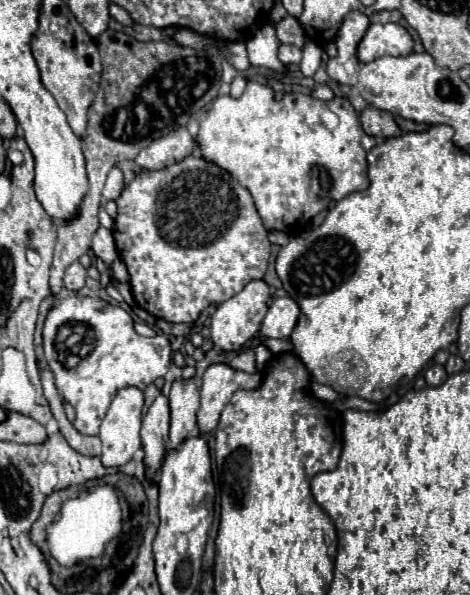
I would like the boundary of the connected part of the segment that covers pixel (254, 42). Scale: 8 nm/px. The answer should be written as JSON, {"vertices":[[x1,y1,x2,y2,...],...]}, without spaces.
{"vertices":[[264,25,262,29,256,31,256,35,246,43,248,47,248,59,250,65,258,65,258,67,266,67,274,73,288,73,286,67,278,61,278,47,280,41,276,39,274,27,272,25]]}

